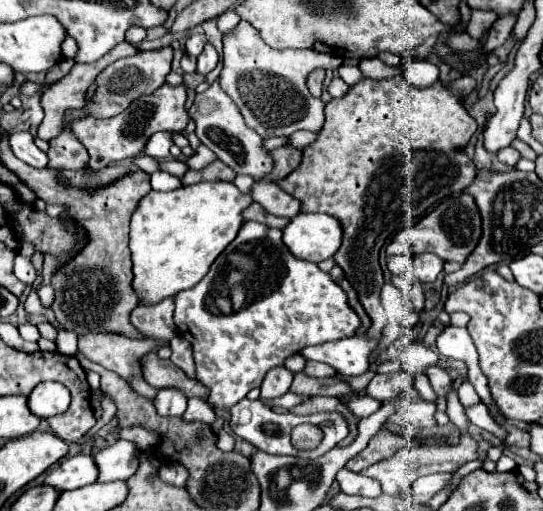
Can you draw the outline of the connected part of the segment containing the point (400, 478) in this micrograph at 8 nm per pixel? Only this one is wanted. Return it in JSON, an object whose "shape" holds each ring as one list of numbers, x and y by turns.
{"shape":[[467,434,461,438,461,442,457,446,447,446,447,448,409,446,409,448,403,448,397,454,393,454,391,458,365,468,361,474,377,480,383,488,383,494,397,494,397,492,405,494,405,492,409,492,411,484,417,478,427,476,427,474,435,474,435,472,455,472,459,466,463,466,465,462,471,462,475,458,477,458,477,442]]}

